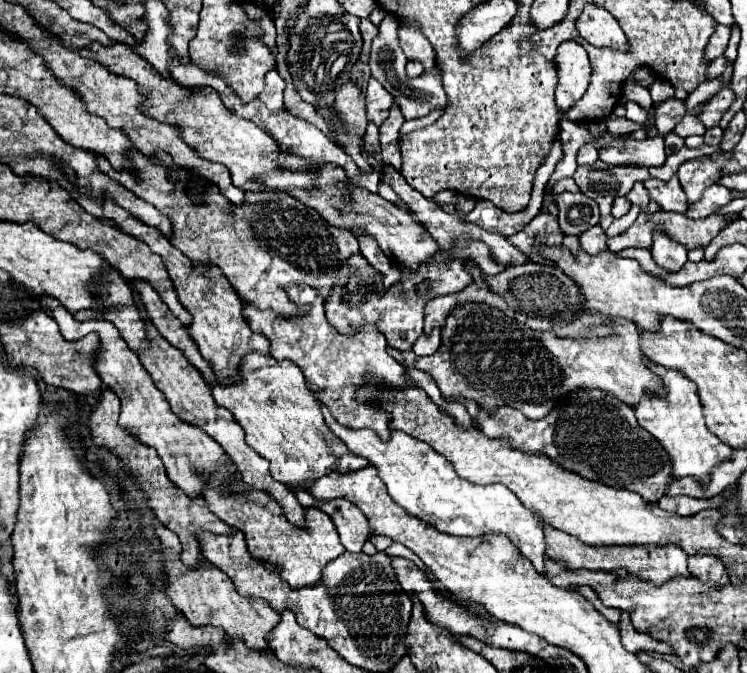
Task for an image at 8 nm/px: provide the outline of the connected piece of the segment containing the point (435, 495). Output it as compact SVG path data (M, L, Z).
M322 407L322 413L334 435L340 437L352 453L366 457L378 469L378 475L386 483L390 497L410 515L442 533L456 537L484 537L490 533L506 535L522 551L522 555L532 561L538 573L546 573L546 521L536 511L526 509L508 487L500 483L476 485L458 477L454 467L428 443L422 443L420 439L414 439L402 431L392 431L390 441L380 441L370 429L354 431L342 427L338 421L334 421L326 407Z

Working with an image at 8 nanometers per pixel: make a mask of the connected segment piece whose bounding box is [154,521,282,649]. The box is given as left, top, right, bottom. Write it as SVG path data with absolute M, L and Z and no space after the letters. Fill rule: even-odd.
M158 521L156 525L156 535L160 537L164 549L164 565L166 565L166 573L170 573L170 597L172 603L176 605L178 611L184 613L184 617L194 625L194 627L202 627L202 625L212 625L218 627L226 633L228 641L234 639L242 639L246 643L246 647L250 649L268 649L268 641L266 635L270 633L270 629L274 629L278 625L278 621L282 619L280 613L274 613L262 599L252 599L252 597L242 597L236 593L232 581L216 567L208 567L208 565L200 565L198 569L190 569L180 561L180 551L182 545L178 541L178 537L166 529L164 525L160 525Z

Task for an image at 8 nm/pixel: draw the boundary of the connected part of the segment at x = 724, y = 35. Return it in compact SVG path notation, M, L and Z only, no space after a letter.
M716 25L716 31L714 31L714 35L710 37L710 41L706 45L706 59L712 61L712 59L724 55L728 41L730 41L730 27Z

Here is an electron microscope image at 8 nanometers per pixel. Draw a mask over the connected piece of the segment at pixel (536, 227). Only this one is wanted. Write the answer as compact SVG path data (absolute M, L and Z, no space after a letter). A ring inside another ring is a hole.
M548 213L536 215L526 225L526 229L512 235L510 241L512 241L512 245L520 247L520 251L524 251L526 257L532 259L534 263L556 267L556 264L554 265L548 259L542 259L542 255L538 253L540 247L562 247L562 233L560 233L558 221L552 215L548 215Z

